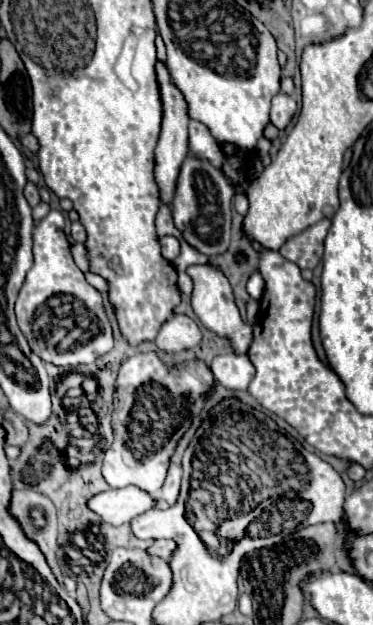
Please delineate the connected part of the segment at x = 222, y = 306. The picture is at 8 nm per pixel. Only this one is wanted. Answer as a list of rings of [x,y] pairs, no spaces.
[[[208,263],[208,265],[192,265],[186,269],[186,273],[192,277],[194,281],[194,293],[192,293],[192,309],[196,313],[196,317],[202,321],[202,325],[210,331],[214,331],[216,335],[224,337],[230,341],[230,345],[234,347],[236,355],[244,355],[252,343],[252,325],[244,323],[240,317],[240,311],[236,307],[234,301],[234,291],[228,283],[228,279],[222,275],[222,271]]]

